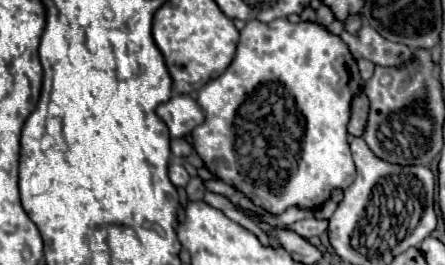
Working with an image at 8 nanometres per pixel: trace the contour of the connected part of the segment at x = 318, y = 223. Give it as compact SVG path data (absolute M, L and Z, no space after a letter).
M307 218L294 222L292 226L278 226L276 230L294 230L296 234L308 240L314 236L320 236L322 232L326 232L326 228L328 228L328 220L322 220L322 218Z

